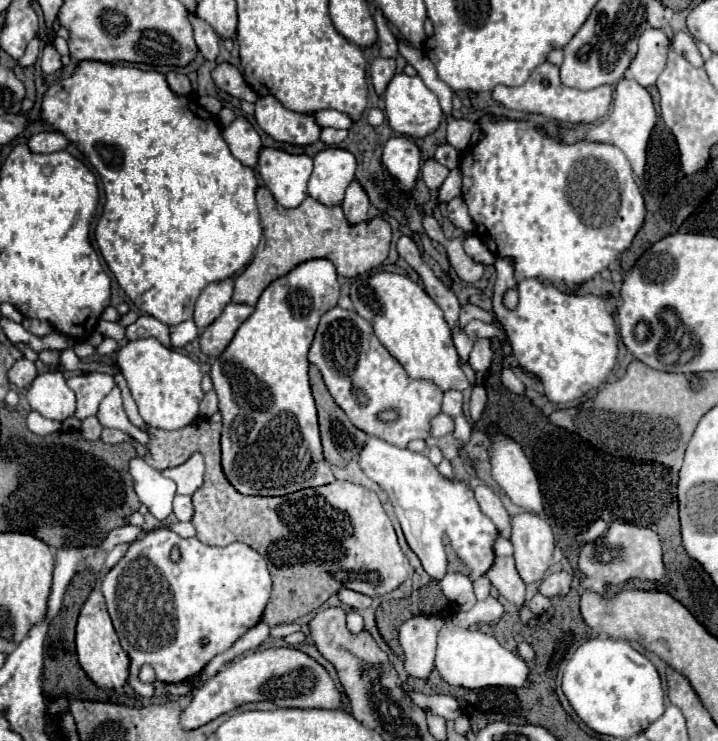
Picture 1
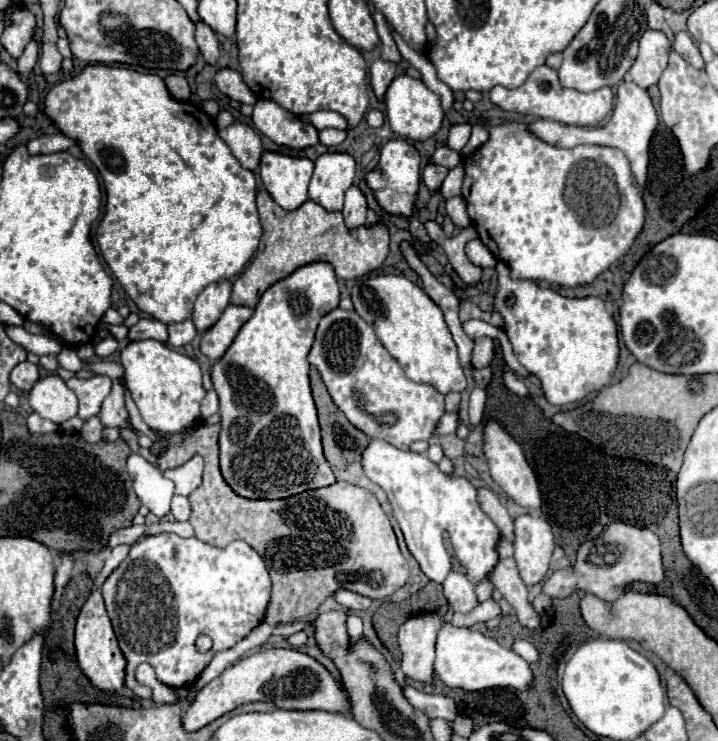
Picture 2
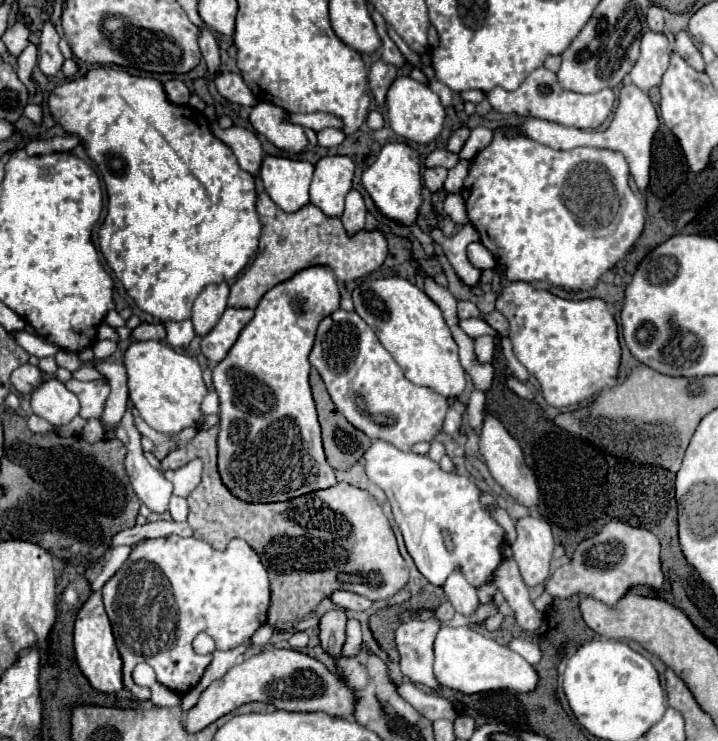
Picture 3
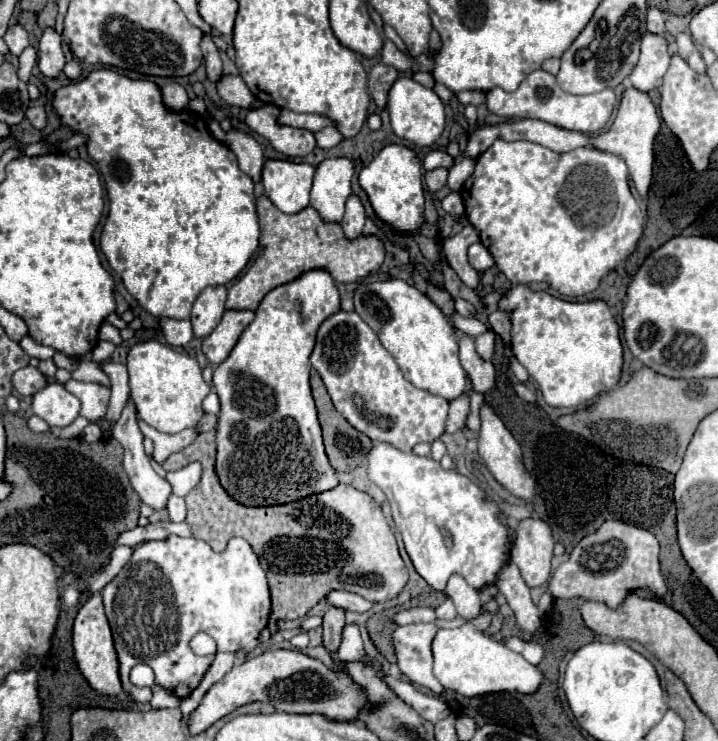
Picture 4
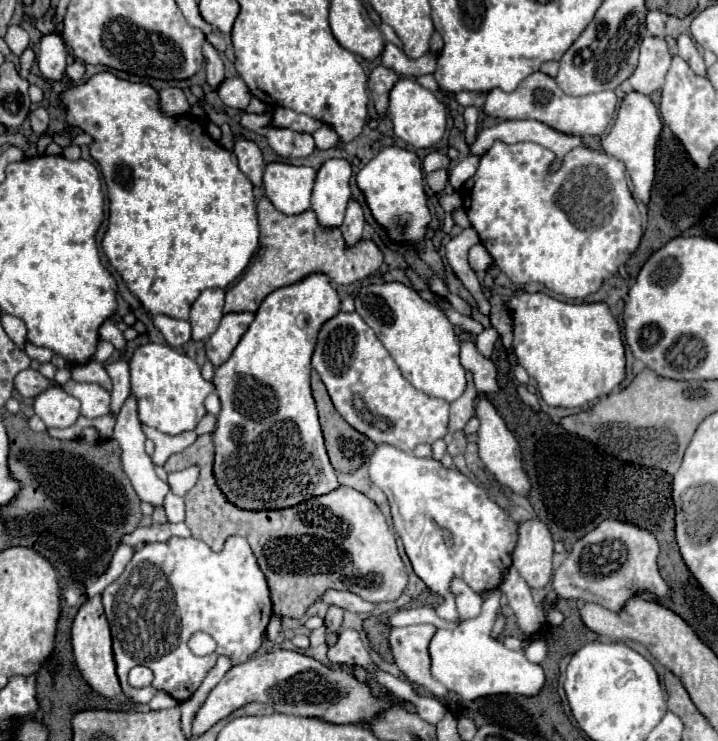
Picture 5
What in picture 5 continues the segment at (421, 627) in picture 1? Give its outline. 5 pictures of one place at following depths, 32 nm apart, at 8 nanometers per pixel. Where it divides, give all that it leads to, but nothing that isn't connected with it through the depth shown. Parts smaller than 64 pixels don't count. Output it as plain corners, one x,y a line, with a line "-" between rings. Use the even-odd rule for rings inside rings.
418,624
406,628
392,628
388,644
392,648
392,656
396,666
412,680
428,688
436,698
446,698
448,688
444,688
430,674
430,656
428,656
428,640
434,636
436,628
432,624

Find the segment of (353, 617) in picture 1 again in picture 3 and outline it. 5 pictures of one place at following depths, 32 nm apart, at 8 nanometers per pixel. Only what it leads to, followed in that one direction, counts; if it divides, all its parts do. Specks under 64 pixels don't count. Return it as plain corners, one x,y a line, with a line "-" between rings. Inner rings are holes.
348,620
346,626
346,642
342,646
342,656
352,658
362,650
362,634
360,634
360,622
358,620

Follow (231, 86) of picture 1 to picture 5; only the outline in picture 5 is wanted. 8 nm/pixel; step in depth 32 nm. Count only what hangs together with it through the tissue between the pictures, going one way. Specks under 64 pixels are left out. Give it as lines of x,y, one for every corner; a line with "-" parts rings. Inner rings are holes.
240,78
224,80
224,84
220,84
218,88
218,96
226,106
236,110
244,110
252,98
252,94
248,92
248,86

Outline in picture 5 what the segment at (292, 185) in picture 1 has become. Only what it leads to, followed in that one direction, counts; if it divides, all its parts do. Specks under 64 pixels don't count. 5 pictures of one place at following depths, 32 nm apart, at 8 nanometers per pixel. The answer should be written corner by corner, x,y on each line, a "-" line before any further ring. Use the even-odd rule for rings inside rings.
274,162
264,172
266,198
286,216
302,214
310,208
310,196
316,172
310,166
292,166

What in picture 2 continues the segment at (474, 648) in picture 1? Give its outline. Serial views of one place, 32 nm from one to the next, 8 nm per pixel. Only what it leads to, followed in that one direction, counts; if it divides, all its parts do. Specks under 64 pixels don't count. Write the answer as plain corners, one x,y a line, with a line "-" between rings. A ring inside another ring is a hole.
444,624
436,640
436,676
450,688
460,688
464,692
488,690
488,688
514,688
528,690
534,684
534,674
530,664
516,652
500,646
496,640
474,632
470,628
456,628

